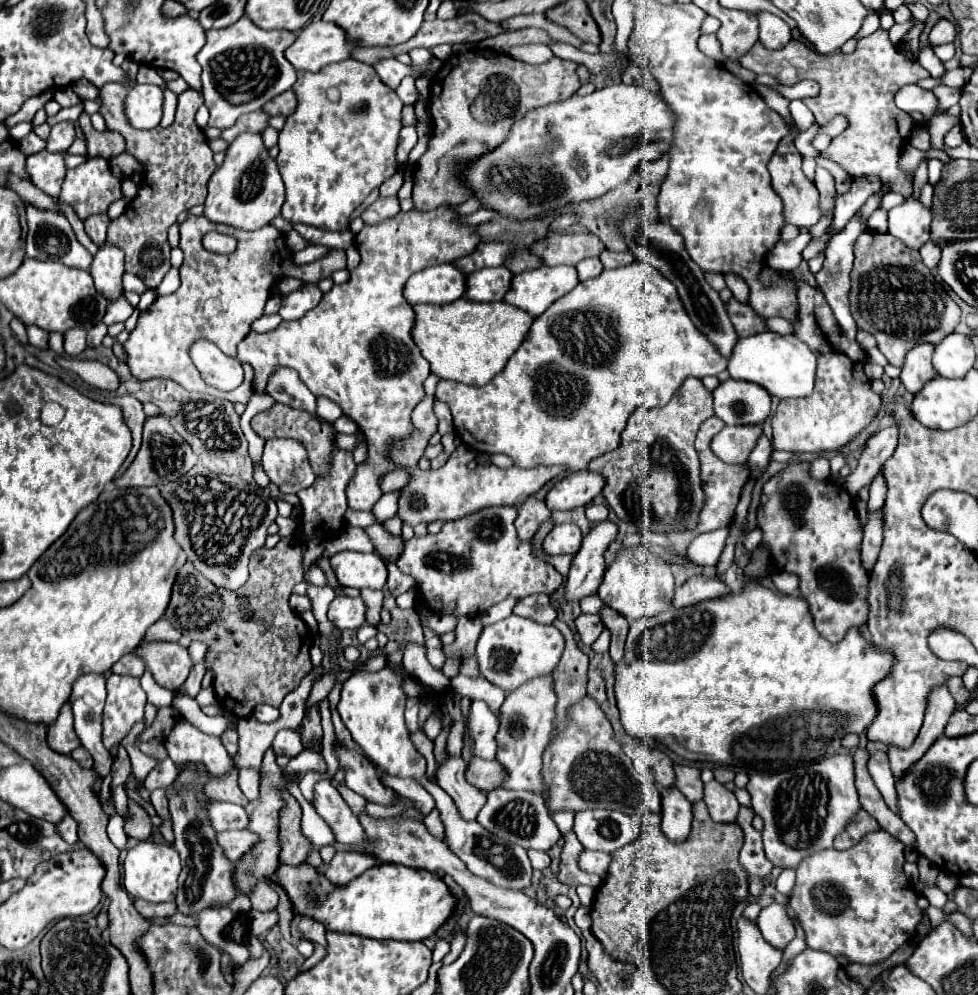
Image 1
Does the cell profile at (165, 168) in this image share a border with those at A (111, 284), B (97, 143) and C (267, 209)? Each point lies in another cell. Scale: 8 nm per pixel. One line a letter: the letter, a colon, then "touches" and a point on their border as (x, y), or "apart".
A: touches (119, 248)
B: touches (121, 136)
C: touches (206, 185)

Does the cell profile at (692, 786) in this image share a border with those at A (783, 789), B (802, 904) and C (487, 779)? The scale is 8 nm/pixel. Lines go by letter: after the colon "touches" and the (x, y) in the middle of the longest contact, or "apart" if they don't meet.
A: apart
B: apart
C: apart

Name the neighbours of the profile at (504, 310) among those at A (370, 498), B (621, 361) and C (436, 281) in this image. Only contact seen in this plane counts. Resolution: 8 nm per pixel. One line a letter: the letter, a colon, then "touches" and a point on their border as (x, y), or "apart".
A: touches (415, 342)
B: touches (498, 372)
C: touches (437, 304)

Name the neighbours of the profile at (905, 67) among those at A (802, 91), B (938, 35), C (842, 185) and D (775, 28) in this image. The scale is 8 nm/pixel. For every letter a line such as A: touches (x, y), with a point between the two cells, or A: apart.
A: touches (802, 80)
B: apart
C: touches (838, 165)
D: touches (764, 46)

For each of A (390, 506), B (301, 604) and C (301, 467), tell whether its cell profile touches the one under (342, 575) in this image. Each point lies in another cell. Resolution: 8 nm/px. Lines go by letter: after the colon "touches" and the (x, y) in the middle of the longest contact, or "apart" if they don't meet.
A: apart
B: apart
C: apart

